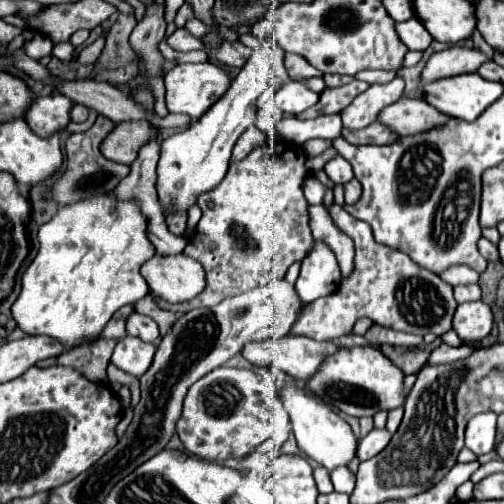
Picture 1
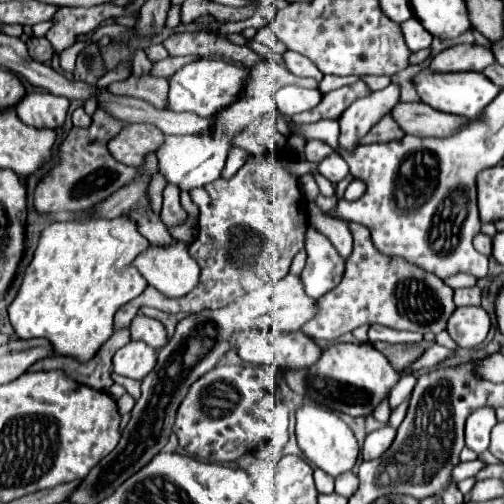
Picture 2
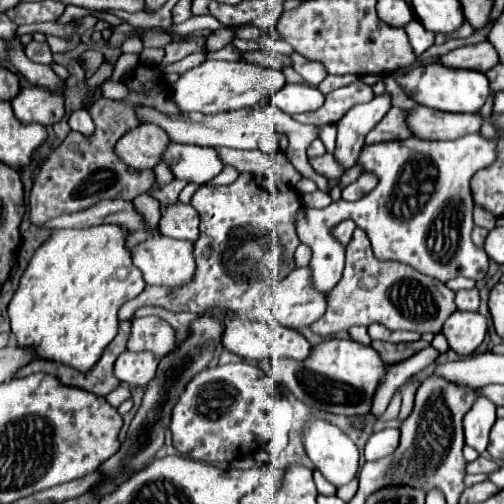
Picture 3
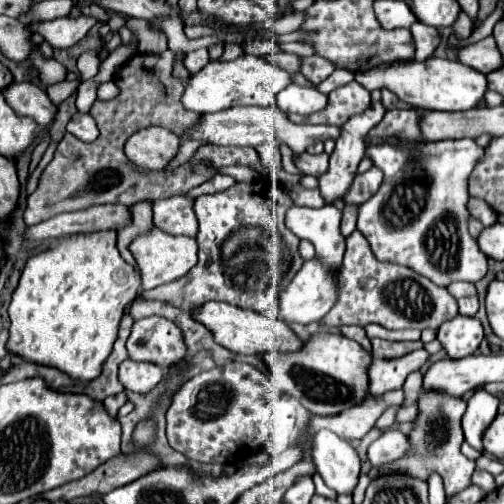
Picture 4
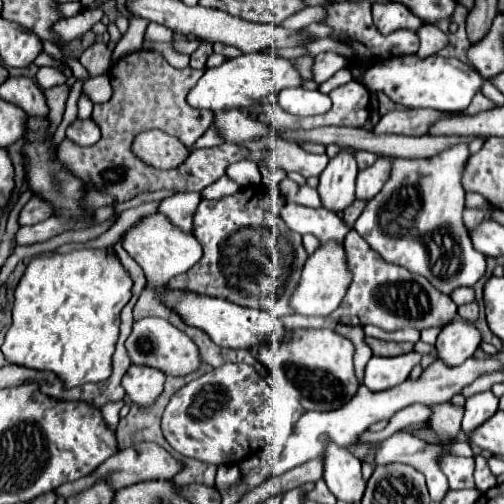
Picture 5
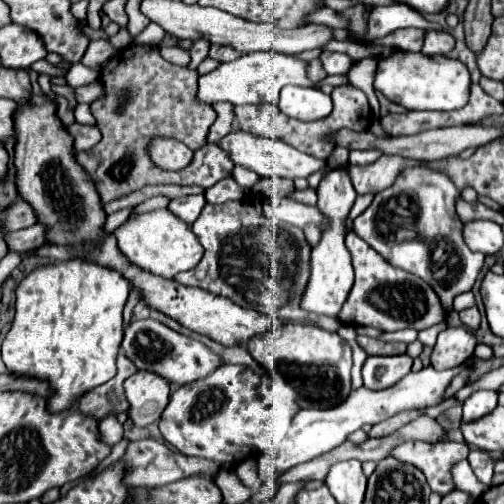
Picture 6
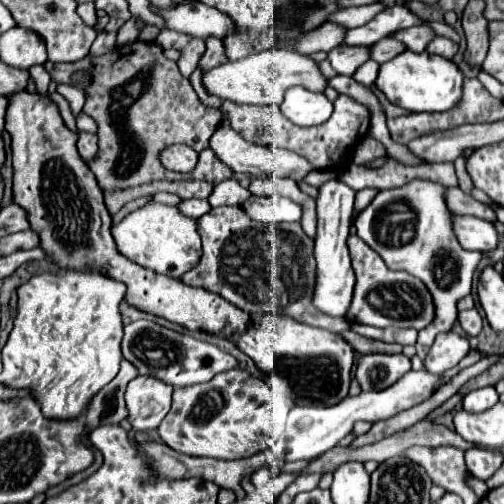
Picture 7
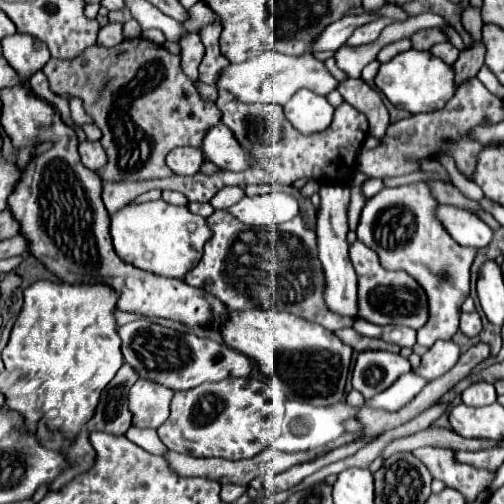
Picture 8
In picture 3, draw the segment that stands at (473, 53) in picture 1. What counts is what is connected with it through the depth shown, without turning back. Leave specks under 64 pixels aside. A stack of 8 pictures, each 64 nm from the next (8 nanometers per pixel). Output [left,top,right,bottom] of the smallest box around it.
[438,40,498,72]

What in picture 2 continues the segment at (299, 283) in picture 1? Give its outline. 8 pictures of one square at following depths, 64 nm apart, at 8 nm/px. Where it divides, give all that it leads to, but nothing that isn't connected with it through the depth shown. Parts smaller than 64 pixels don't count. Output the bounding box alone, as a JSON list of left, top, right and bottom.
[300,224,345,300]

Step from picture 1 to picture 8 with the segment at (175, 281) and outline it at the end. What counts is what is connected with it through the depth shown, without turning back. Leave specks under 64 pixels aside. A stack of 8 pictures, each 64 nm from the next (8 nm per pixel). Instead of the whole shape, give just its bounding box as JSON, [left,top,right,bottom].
[110,200,210,278]

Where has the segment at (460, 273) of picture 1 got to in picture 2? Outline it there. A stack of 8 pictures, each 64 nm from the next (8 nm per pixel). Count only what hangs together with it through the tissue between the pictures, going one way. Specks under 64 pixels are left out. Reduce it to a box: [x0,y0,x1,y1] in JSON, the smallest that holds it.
[444,272,476,288]

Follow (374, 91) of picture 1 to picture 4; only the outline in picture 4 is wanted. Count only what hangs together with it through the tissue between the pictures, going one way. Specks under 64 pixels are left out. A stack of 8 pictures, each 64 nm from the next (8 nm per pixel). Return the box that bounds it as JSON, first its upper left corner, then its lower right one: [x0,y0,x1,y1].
[320,100,386,204]

